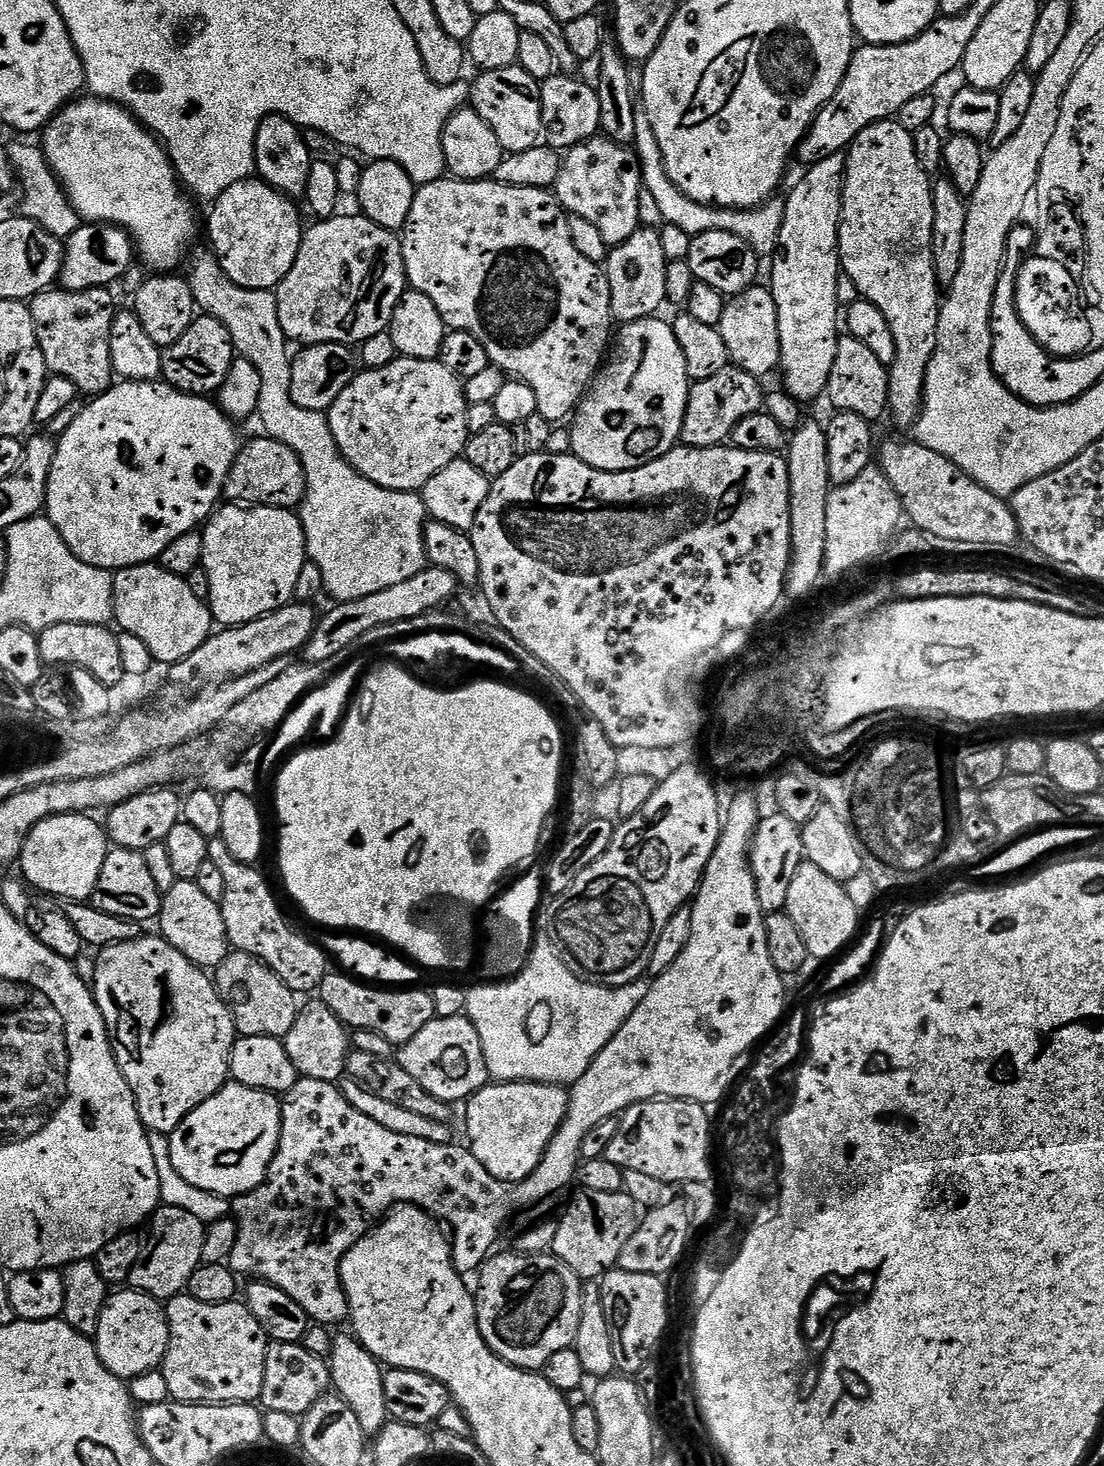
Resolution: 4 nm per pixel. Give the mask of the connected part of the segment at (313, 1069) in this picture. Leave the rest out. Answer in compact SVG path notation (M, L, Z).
M319 998L309 1000L312 1001L305 1008L303 1005L297 1011L294 1026L290 1026L290 1034L286 1034L283 1038L286 1054L290 1054L290 1062L294 1062L297 1073L303 1079L318 1078L322 1082L339 1081L348 1071L349 1029L336 1017L334 1010L330 1010L330 1006L323 1004Z

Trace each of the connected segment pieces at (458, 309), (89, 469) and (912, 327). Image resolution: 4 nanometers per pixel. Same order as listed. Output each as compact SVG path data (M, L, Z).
M441 178L417 187L414 206L410 206L410 218L406 218L400 236L404 269L408 275L411 291L426 294L426 298L430 298L430 302L438 306L438 314L442 314L445 325L451 331L466 330L466 334L474 334L474 338L478 338L478 342L482 342L482 346L486 349L489 365L502 369L505 377L526 382L526 386L530 386L530 390L534 390L538 398L537 412L542 414L542 418L553 422L567 421L580 407L585 392L592 387L592 382L606 359L610 341L614 336L608 277L602 271L601 265L590 262L590 258L586 258L574 247L574 238L570 238L568 218L569 213L564 205L547 188L506 186L499 184L495 178L487 180Z
M154 380L113 383L107 392L101 392L91 402L85 403L78 418L74 419L70 428L56 440L56 453L54 462L50 466L50 478L44 499L47 518L54 526L54 530L62 534L62 542L70 546L74 555L95 568L119 570L159 561L162 550L166 550L166 546L170 546L174 538L180 538L187 532L197 531L221 503L224 483L242 447L242 440L236 437L236 428L237 425L220 409L219 403L207 396L191 396L189 392L179 392L169 384Z
M895 119L879 120L877 124L872 124L866 130L862 130L852 139L851 144L846 149L846 159L844 162L844 193L842 194L842 218L840 219L840 233L838 234L838 246L840 247L840 267L843 275L857 288L859 295L865 300L874 302L878 310L882 310L882 315L886 317L886 322L890 325L890 330L894 333L894 362L888 368L888 412L892 420L900 428L915 429L916 419L924 406L924 383L926 374L930 366L930 358L936 349L936 335L938 334L938 318L940 317L940 306L942 303L942 289L936 281L936 271L934 270L934 258L932 257L932 235L934 234L934 202L932 201L933 181L930 173L922 170L918 166L918 154L914 154L914 142L912 133L907 132L904 127Z

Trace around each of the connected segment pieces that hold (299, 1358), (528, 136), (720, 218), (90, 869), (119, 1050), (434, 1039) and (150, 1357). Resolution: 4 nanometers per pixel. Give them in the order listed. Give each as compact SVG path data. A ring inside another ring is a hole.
M269 1343L266 1366L262 1374L262 1394L259 1399L259 1403L267 1411L294 1414L303 1418L323 1396L329 1395L331 1388L332 1375L325 1357L310 1354L310 1350L306 1350L303 1343Z
M519 66L480 72L476 81L470 84L470 107L494 130L498 142L502 142L505 153L521 152L537 147L541 143L542 102L541 81L530 78Z
M629 67L628 73L630 74L630 102L634 102L634 134L636 135L634 151L640 162L642 188L647 199L649 196L653 206L660 211L660 220L665 224L678 226L691 237L702 234L706 230L726 230L730 234L738 234L738 238L742 238L742 242L749 244L757 256L771 257L780 242L784 200L773 198L758 208L714 208L710 204L696 202L686 194L682 194L682 190L678 190L678 186L674 186L674 182L670 182L670 178L666 174L662 150L654 138L654 130L650 126L650 118L646 114L643 67Z
M88 814L51 816L30 830L20 851L18 868L24 871L23 879L37 893L57 896L60 902L91 901L98 886L98 874L102 874L102 862L106 862L110 850L105 829L92 820L95 819Z
M141 934L137 940L112 944L109 948L99 949L96 960L96 969L90 975L90 987L92 994L96 998L96 1005L102 1014L104 1024L108 1027L108 1039L112 1042L112 1053L116 1055L116 1061L124 1075L124 1083L130 1086L130 1090L136 1099L138 1114L142 1118L145 1128L149 1132L162 1132L171 1134L185 1118L194 1111L206 1098L210 1098L218 1089L223 1088L230 1080L230 1054L232 1047L238 1039L238 1033L234 1026L234 1018L230 1010L224 1005L224 999L220 996L220 991L216 988L213 977L205 969L198 967L194 962L190 962L174 946L170 946L159 934Z
M467 1015L437 1018L422 1026L422 1030L418 1030L418 1034L399 1049L398 1063L410 1078L417 1080L422 1090L447 1102L467 1101L490 1080L478 1030L474 1030Z
M113 1291L104 1304L102 1318L98 1318L94 1343L98 1358L102 1358L106 1370L125 1382L159 1369L168 1349L168 1314L165 1305L145 1292Z

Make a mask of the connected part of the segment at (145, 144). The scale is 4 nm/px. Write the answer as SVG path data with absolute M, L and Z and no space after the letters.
M77 98L72 103L65 106L57 116L48 124L47 128L43 129L42 137L44 136L44 142L42 142L42 149L45 154L45 158L48 160L49 166L52 168L52 172L60 181L64 187L64 191L67 192L68 200L73 206L73 210L80 217L81 221L91 222L93 224L114 224L124 229L132 238L134 245L135 255L145 264L149 269L147 270L152 274L172 274L177 271L176 268L180 263L185 263L186 253L193 247L192 239L196 236L196 231L201 231L202 224L196 221L196 208L193 197L186 194L185 189L182 187L179 176L176 175L176 169L172 166L172 161L168 158L168 153L163 144L128 111L127 108L123 108L121 104L113 104L110 100L101 100L99 98Z

